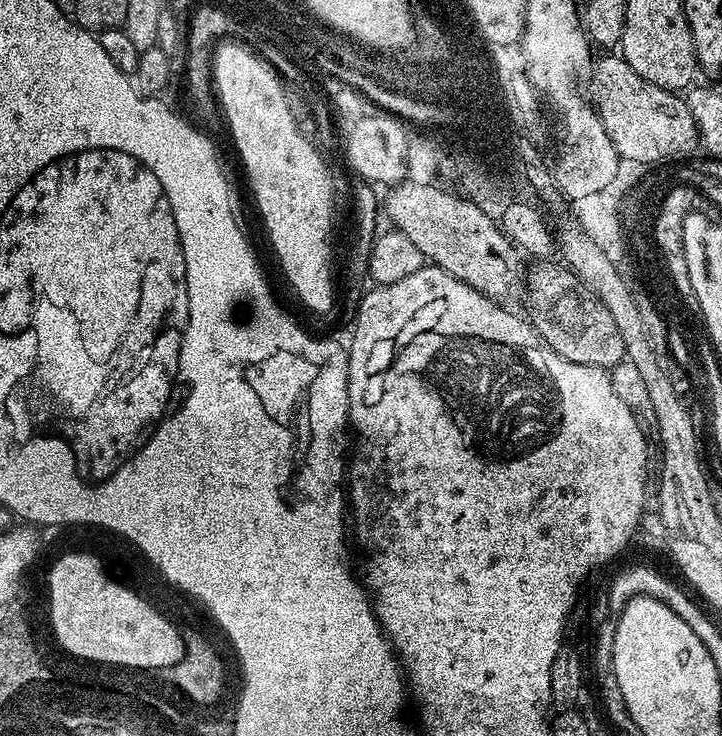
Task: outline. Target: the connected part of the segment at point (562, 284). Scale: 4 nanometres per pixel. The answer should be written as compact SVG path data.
M540 262L536 265L537 268L531 267L526 274L525 293L530 310L528 316L548 348L567 361L577 362L579 365L596 365L605 370L610 370L622 362L626 356L625 342L620 342L619 326L602 300L566 266L554 270L554 262Z

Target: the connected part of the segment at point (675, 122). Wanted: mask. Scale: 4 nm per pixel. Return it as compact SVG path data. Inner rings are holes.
M619 55L604 56L599 60L600 57L590 68L590 100L600 113L602 126L606 126L606 134L610 134L610 142L614 142L614 150L621 161L660 166L664 164L663 160L680 160L698 148L700 134L683 95L646 82L646 78L634 74Z

